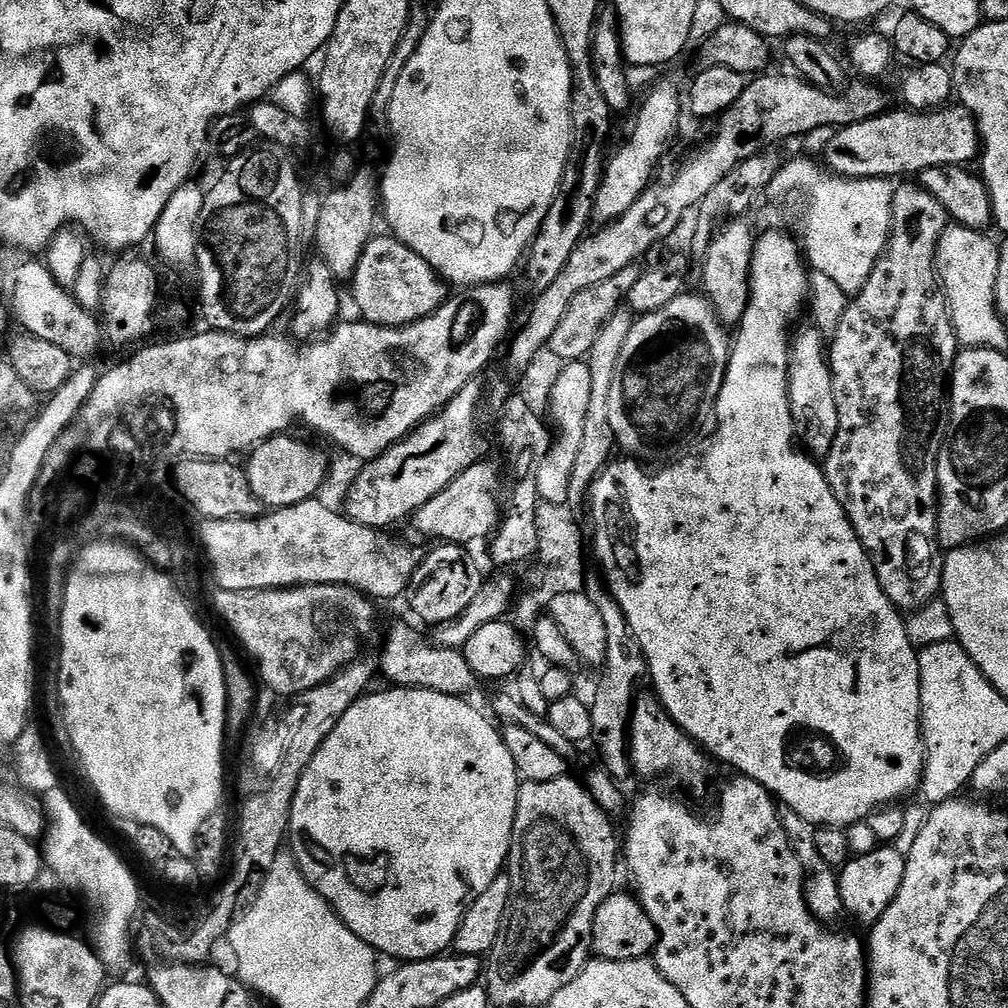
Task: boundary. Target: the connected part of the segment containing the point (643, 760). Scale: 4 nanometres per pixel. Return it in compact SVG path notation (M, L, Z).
M637 695L632 706L632 722L628 725L628 753L632 756L635 775L669 776L692 792L702 791L712 776L713 761L695 740L691 740L668 717L655 695L644 695Z

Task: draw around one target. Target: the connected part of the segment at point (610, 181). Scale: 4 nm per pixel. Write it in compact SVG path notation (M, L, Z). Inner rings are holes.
M664 80L644 100L640 113L636 116L636 125L628 142L621 146L620 153L607 161L604 177L598 194L594 198L592 219L597 225L610 224L622 218L634 202L657 179L656 171L668 152L668 147L676 140L676 131L680 128L680 104L682 108L682 88L672 80Z

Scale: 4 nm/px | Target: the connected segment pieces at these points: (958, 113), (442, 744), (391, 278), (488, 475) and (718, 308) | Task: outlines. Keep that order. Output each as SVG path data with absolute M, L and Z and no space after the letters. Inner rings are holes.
M963 106L952 107L930 112L886 110L880 116L848 124L834 134L834 142L825 148L823 167L834 176L851 180L887 180L912 178L932 167L971 165L971 160L973 163L982 151L980 131L976 129L976 120Z
M392 686L387 690L389 692L372 690L356 700L354 706L350 706L350 710L346 710L344 717L334 726L334 730L330 730L326 742L322 742L310 766L306 766L292 803L290 840L291 843L292 840L296 843L294 859L308 879L310 887L316 889L317 894L336 911L341 922L359 940L370 945L373 952L381 957L393 956L396 962L428 960L432 956L447 953L452 948L452 939L456 936L468 907L483 892L489 891L499 876L501 879L512 845L514 818L522 781L497 725L487 715L484 717L478 709L471 708L467 699L421 688Z
M391 234L373 235L352 275L352 300L363 319L383 328L405 328L434 314L446 299L445 281L430 265Z
M477 462L467 468L446 490L442 490L426 506L418 509L410 517L410 525L420 536L429 536L432 542L445 544L459 544L472 546L475 540L487 541L500 527L502 519L502 504L496 497L496 491L500 488L500 476L492 464Z
M740 218L725 223L712 237L712 245L702 257L704 264L703 295L710 301L712 309L720 315L725 325L736 326L748 309L748 297L752 295L752 228Z

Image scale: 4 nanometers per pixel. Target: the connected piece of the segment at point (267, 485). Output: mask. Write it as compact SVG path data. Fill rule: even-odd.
M292 434L272 436L253 449L247 460L246 471L254 498L268 510L298 506L300 502L317 499L330 465L310 445L295 440Z

